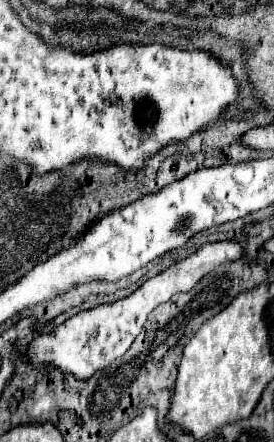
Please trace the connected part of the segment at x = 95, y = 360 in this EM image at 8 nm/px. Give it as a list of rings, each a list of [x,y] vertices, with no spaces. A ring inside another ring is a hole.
[[[223,241],[223,243],[207,243],[201,249],[197,249],[193,255],[187,259],[167,267],[159,275],[151,277],[145,281],[137,291],[133,291],[129,297],[109,303],[109,305],[99,305],[89,311],[81,311],[63,325],[59,325],[51,335],[41,335],[35,337],[33,343],[29,345],[29,361],[33,365],[49,365],[57,367],[61,371],[67,371],[75,375],[77,379],[87,379],[99,369],[105,369],[109,363],[115,359],[123,357],[139,331],[143,329],[143,323],[147,321],[147,315],[159,305],[169,301],[175,293],[189,291],[203,275],[213,271],[217,265],[233,261],[241,257],[241,247],[233,241]]]

